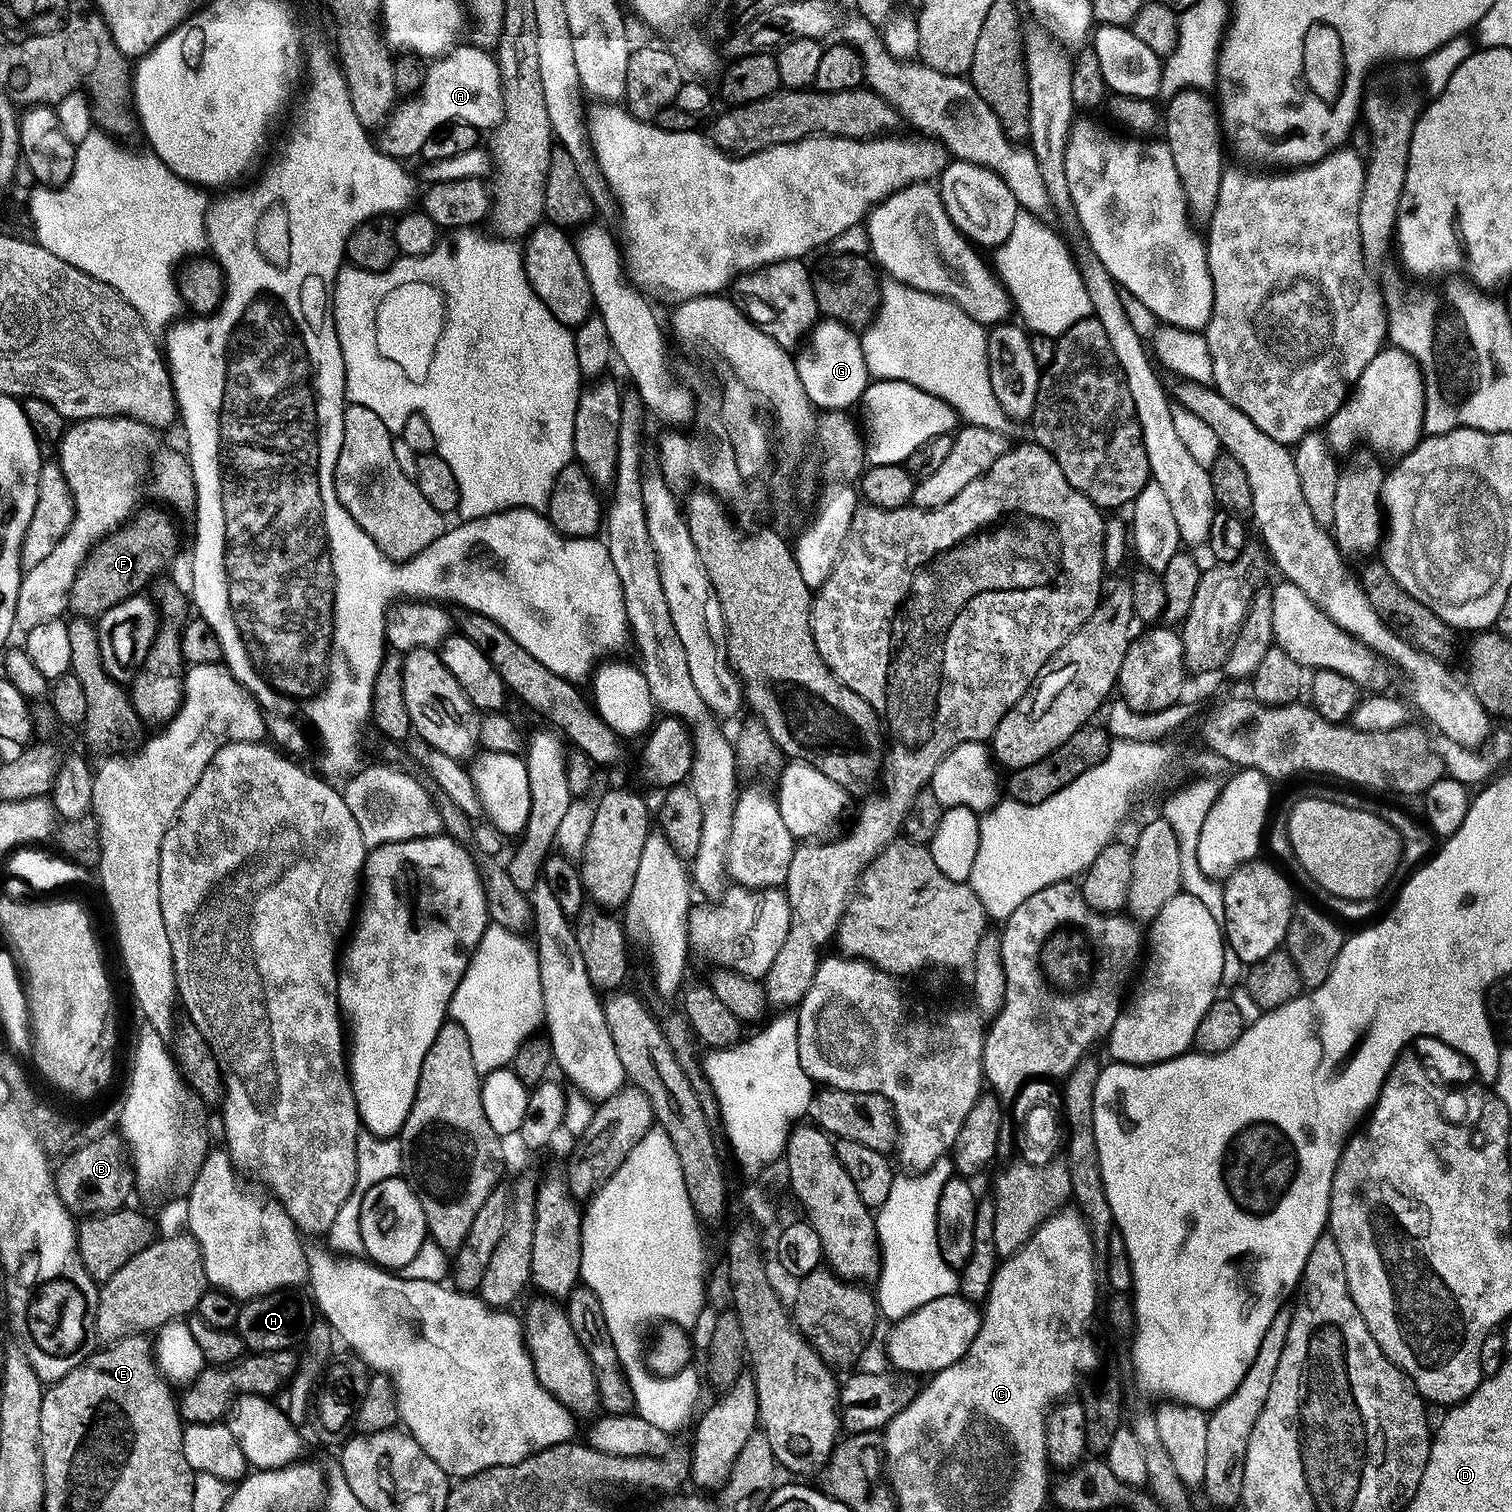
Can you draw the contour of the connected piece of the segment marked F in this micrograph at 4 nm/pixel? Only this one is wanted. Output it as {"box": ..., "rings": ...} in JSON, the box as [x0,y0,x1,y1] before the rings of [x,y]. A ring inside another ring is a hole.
{"box":[68,508,180,621],"rings":[[[156,508],[150,509],[140,521],[125,524],[89,551],[88,559],[76,571],[74,586],[68,595],[68,608],[73,617],[95,621],[106,610],[143,593],[144,587],[151,585],[159,572],[167,570],[180,548],[180,536],[175,522],[166,513],[159,512],[164,510]]]}

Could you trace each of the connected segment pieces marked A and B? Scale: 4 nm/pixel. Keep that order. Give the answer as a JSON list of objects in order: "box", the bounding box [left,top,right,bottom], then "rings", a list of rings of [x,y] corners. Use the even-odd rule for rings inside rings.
[{"box":[377,42,503,160],"rings":[[[460,42],[429,64],[432,65],[417,96],[404,103],[401,101],[379,129],[377,147],[390,157],[407,160],[414,154],[419,155],[431,138],[443,129],[440,128],[443,124],[469,124],[472,128],[492,130],[503,118],[499,66],[489,49]]]},{"box":[54,1131,134,1217],"rings":[[[115,1131],[82,1146],[59,1163],[54,1168],[56,1193],[69,1212],[81,1217],[101,1216],[104,1212],[116,1212],[131,1201],[128,1199],[134,1193],[134,1169],[130,1153]]]}]

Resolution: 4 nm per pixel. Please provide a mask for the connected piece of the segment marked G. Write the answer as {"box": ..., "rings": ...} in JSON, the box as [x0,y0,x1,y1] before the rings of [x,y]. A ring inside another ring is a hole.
{"box":[795,319,870,410],"rings":[[[821,319],[810,333],[812,340],[812,352],[804,352],[795,357],[798,378],[802,378],[802,386],[810,398],[813,406],[820,410],[848,410],[859,405],[860,396],[870,383],[870,373],[866,366],[864,351],[860,345],[861,337],[857,335],[848,325],[837,320]]]}

